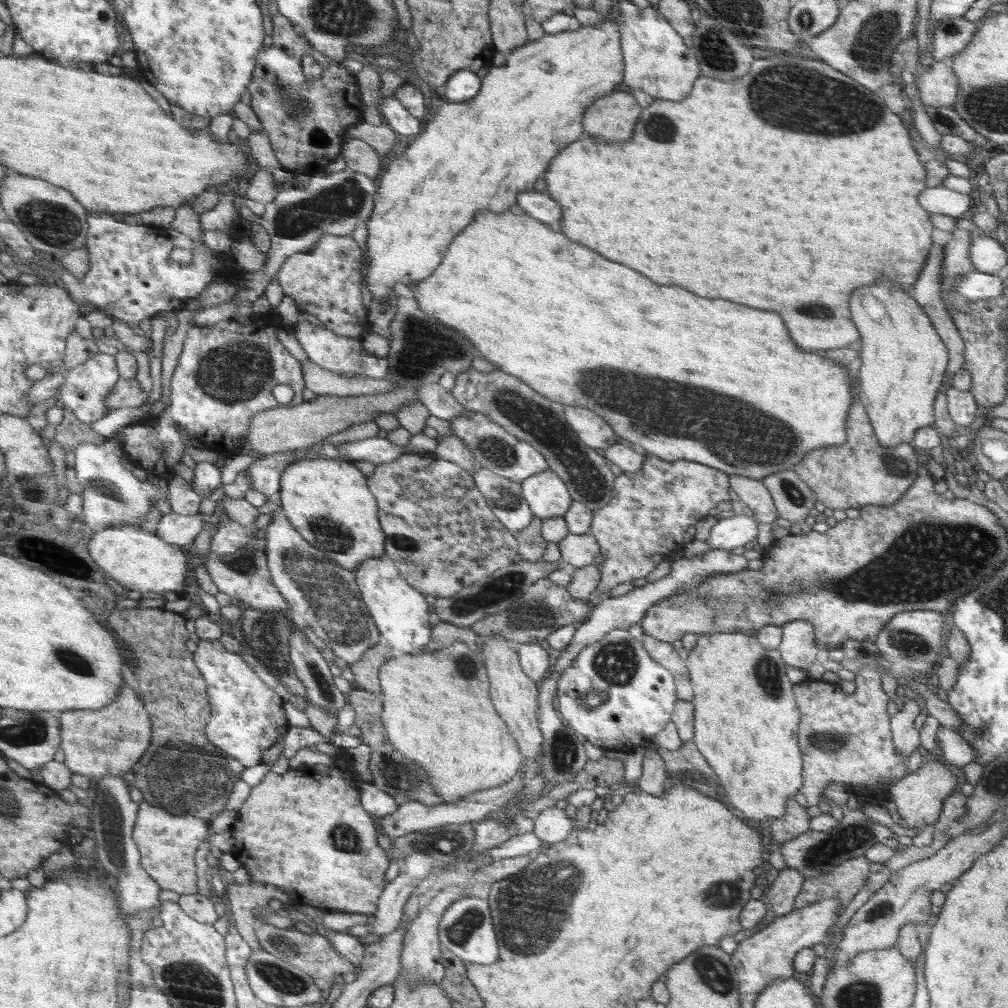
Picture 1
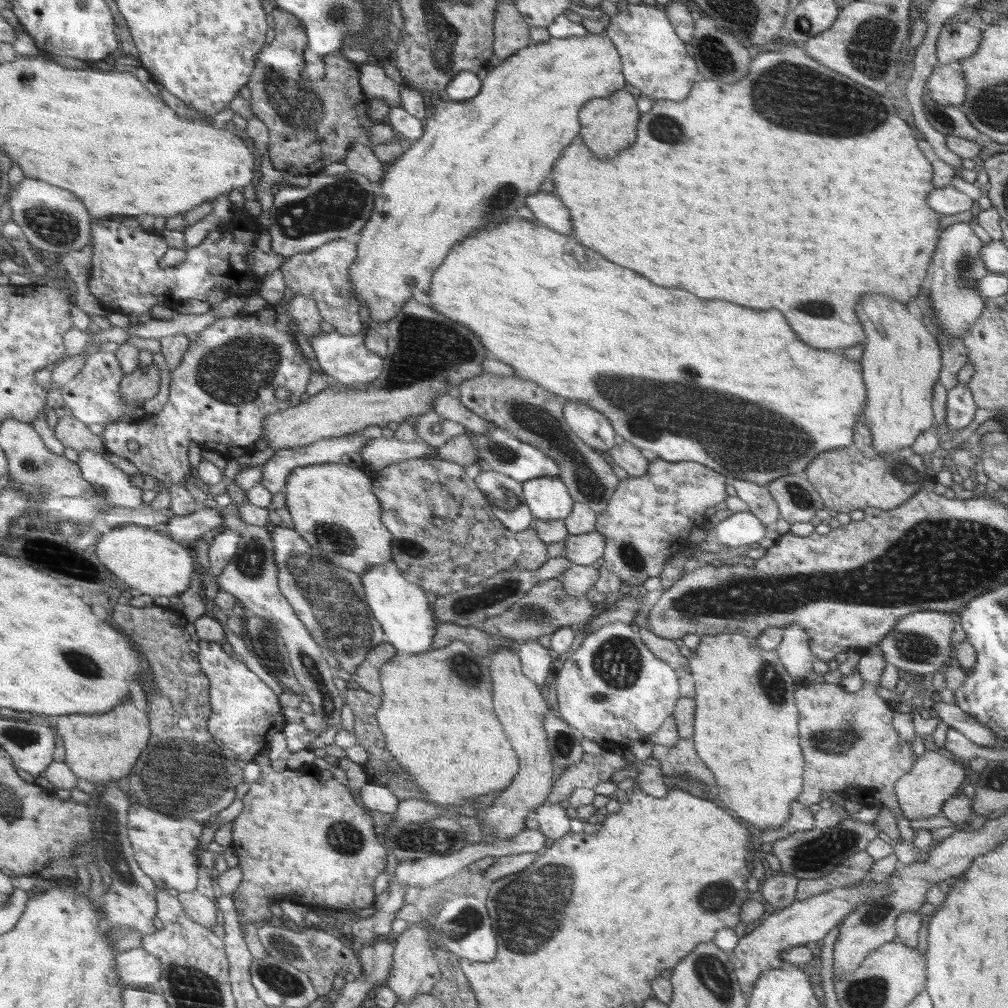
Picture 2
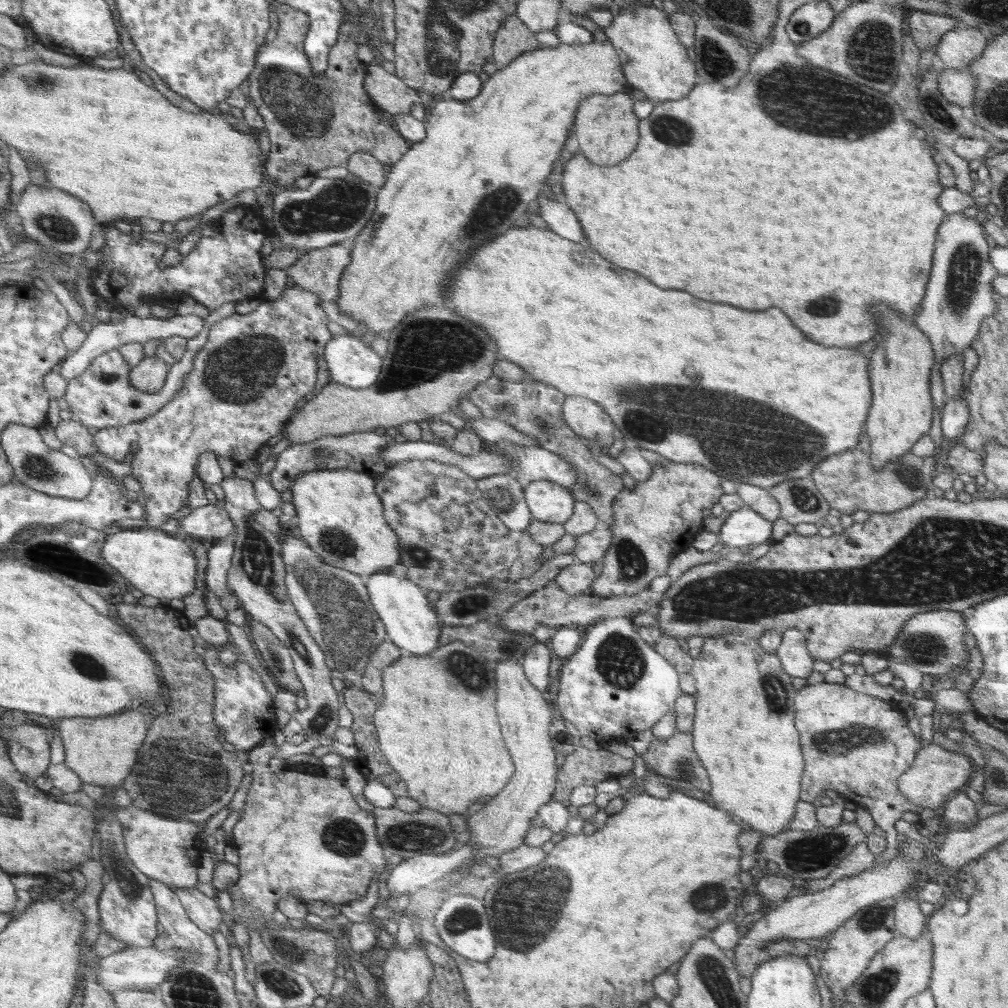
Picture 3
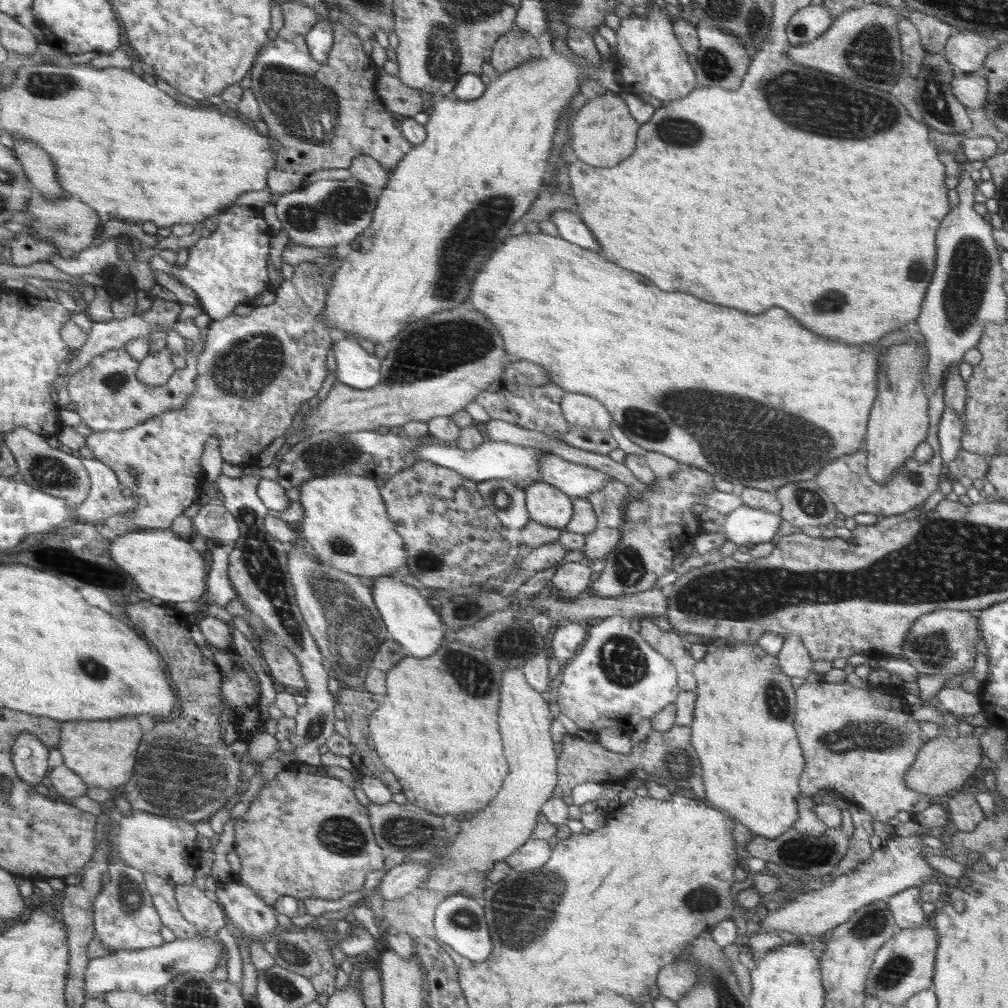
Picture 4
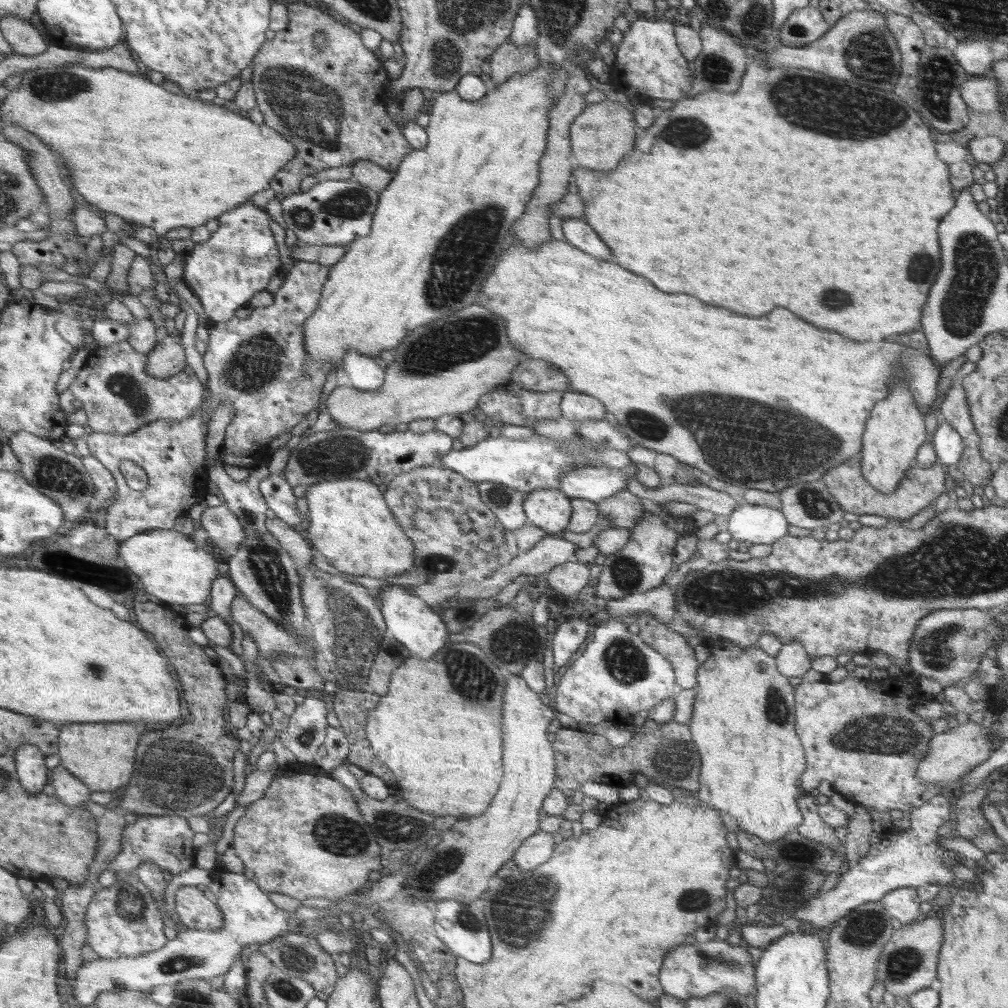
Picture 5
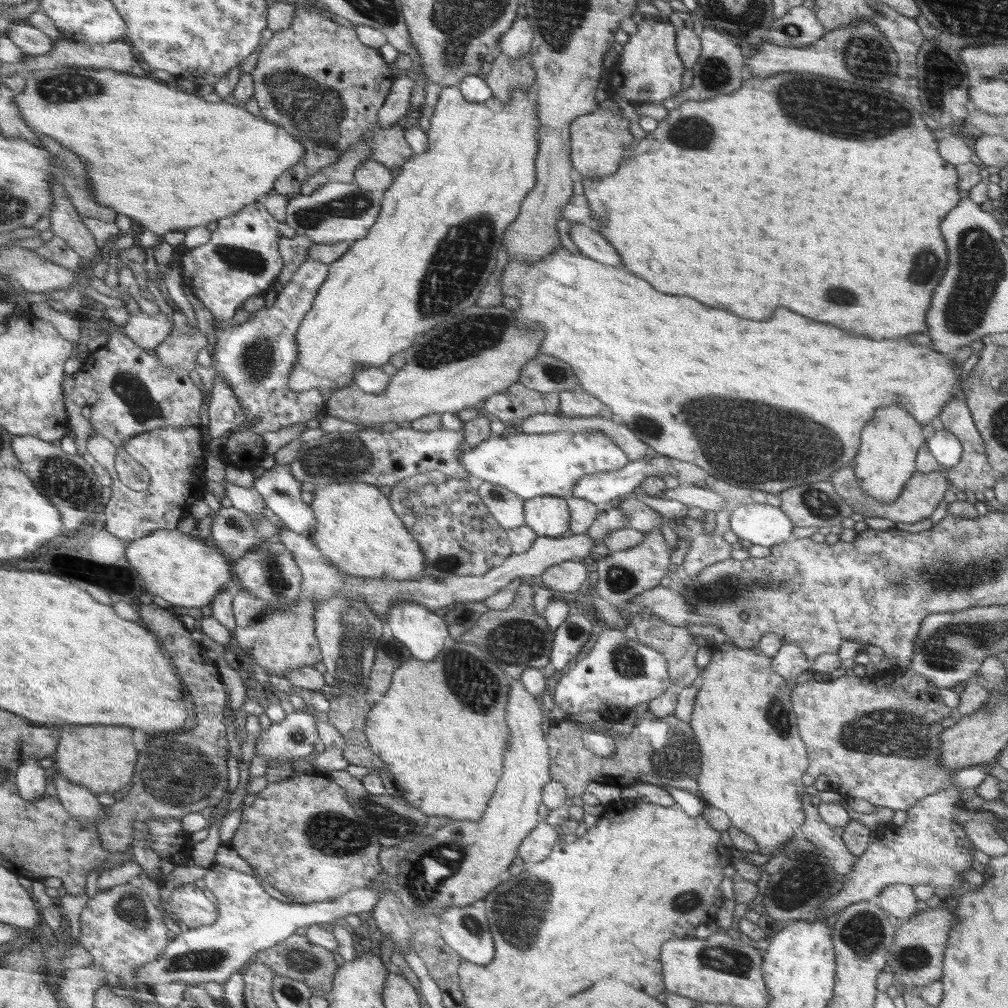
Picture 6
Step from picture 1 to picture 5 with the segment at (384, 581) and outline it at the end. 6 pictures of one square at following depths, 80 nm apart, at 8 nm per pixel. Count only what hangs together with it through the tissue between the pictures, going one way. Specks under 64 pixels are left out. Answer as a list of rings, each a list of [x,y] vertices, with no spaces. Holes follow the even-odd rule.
[[[386,585],[381,588],[382,595],[378,596],[377,603],[381,609],[388,628],[388,634],[399,640],[409,651],[412,657],[432,659],[444,647],[446,640],[445,622],[434,614],[425,600],[408,592],[398,585]],[[382,602],[382,604],[380,604]]]

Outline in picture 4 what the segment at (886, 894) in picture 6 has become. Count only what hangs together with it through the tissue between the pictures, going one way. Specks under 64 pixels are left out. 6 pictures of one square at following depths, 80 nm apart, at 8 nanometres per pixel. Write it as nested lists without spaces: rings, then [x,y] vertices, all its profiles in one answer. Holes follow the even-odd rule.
[[[910,887],[885,900],[890,916],[901,929],[920,928],[924,922],[920,887]]]

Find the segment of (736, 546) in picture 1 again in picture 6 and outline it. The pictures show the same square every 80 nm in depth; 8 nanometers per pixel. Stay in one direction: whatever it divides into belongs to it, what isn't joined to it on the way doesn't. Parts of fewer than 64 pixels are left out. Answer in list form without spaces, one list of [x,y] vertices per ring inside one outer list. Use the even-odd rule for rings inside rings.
[[[760,503],[734,510],[729,525],[740,540],[768,547],[793,538],[792,529],[795,527],[780,507]]]

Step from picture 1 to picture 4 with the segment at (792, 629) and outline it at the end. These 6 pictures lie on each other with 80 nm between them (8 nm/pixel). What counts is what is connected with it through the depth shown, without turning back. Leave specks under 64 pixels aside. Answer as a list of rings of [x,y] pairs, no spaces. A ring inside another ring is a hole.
[[[799,634],[786,635],[776,657],[780,661],[781,671],[788,676],[806,678],[812,672],[814,662],[810,660],[809,649]]]

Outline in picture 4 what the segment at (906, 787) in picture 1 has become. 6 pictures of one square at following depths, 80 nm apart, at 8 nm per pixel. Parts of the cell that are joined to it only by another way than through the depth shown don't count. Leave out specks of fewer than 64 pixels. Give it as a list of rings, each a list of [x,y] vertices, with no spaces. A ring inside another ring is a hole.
[[[939,734],[930,739],[930,742],[918,751],[917,760],[906,775],[906,785],[910,786],[912,791],[926,795],[931,800],[936,796],[947,799],[950,796],[950,790],[962,786],[976,770],[980,760],[984,758],[980,743],[975,735],[952,738]]]

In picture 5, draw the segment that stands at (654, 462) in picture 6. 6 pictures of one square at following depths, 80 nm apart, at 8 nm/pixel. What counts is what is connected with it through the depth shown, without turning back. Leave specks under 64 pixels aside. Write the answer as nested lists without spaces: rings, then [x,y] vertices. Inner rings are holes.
[[[631,463],[622,469],[588,466],[566,471],[561,480],[561,491],[567,497],[582,498],[594,503],[626,489],[627,480],[637,474],[637,465]]]

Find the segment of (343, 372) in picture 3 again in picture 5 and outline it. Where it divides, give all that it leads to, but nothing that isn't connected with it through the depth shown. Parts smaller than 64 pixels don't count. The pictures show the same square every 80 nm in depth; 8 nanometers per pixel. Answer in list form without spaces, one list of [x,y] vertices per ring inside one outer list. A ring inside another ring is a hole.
[[[350,350],[345,356],[341,369],[350,378],[352,387],[358,390],[376,390],[382,386],[385,379],[385,370],[376,363],[376,360],[366,358],[366,355],[356,350]]]

